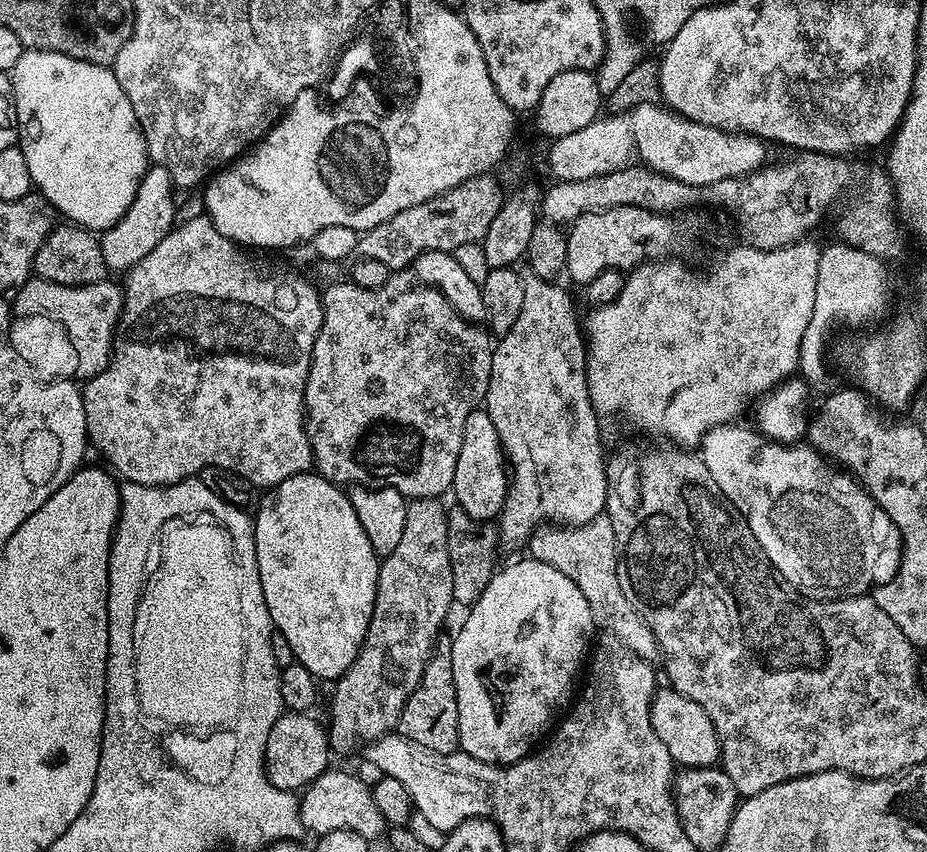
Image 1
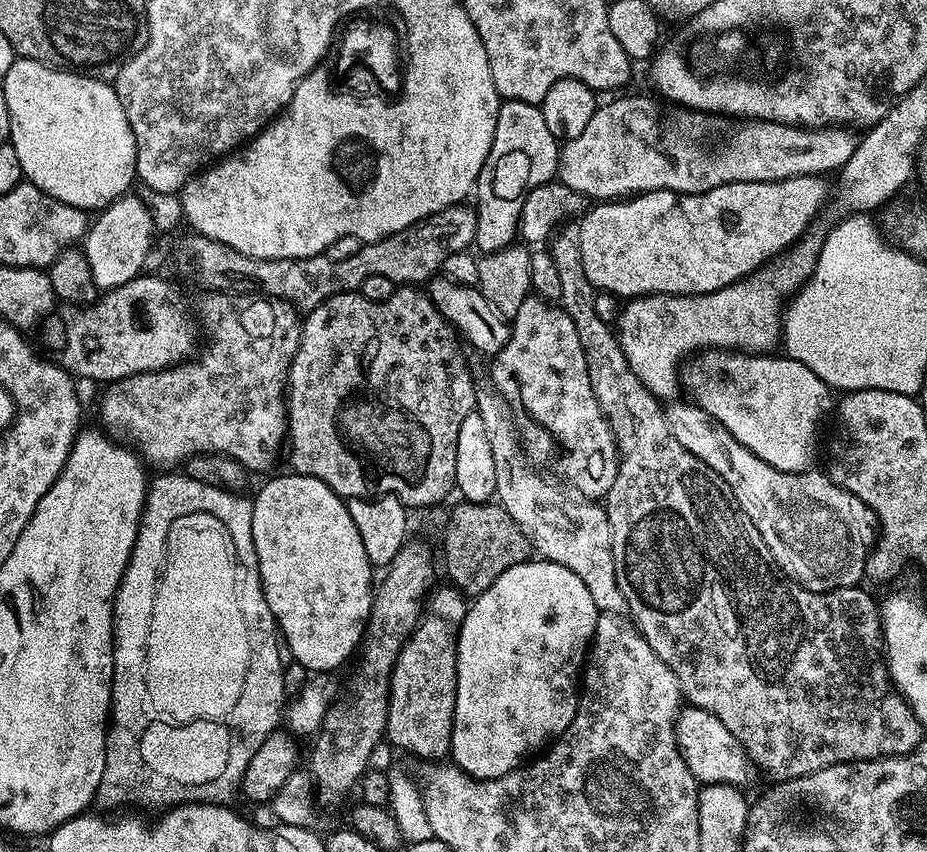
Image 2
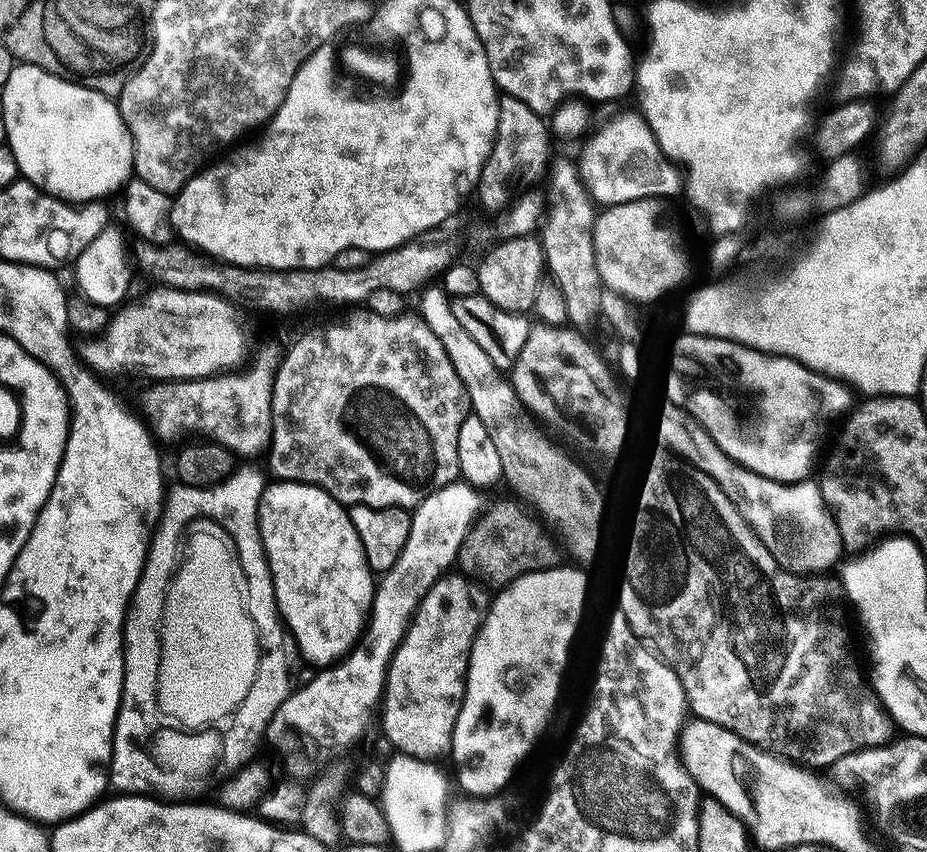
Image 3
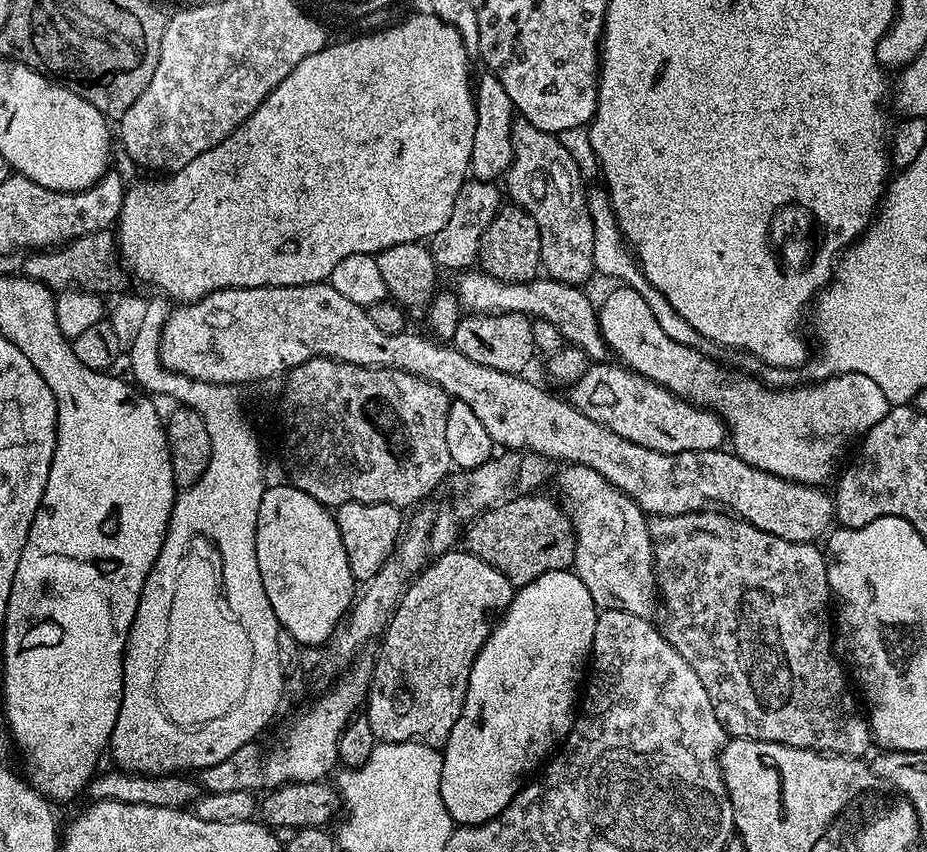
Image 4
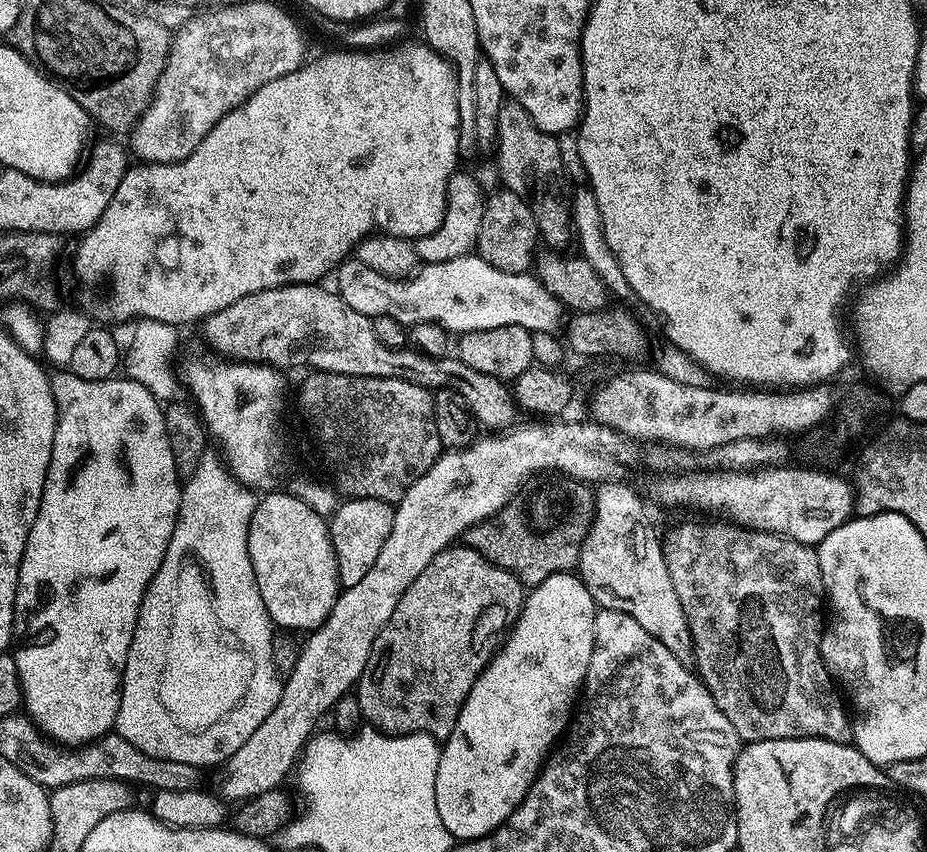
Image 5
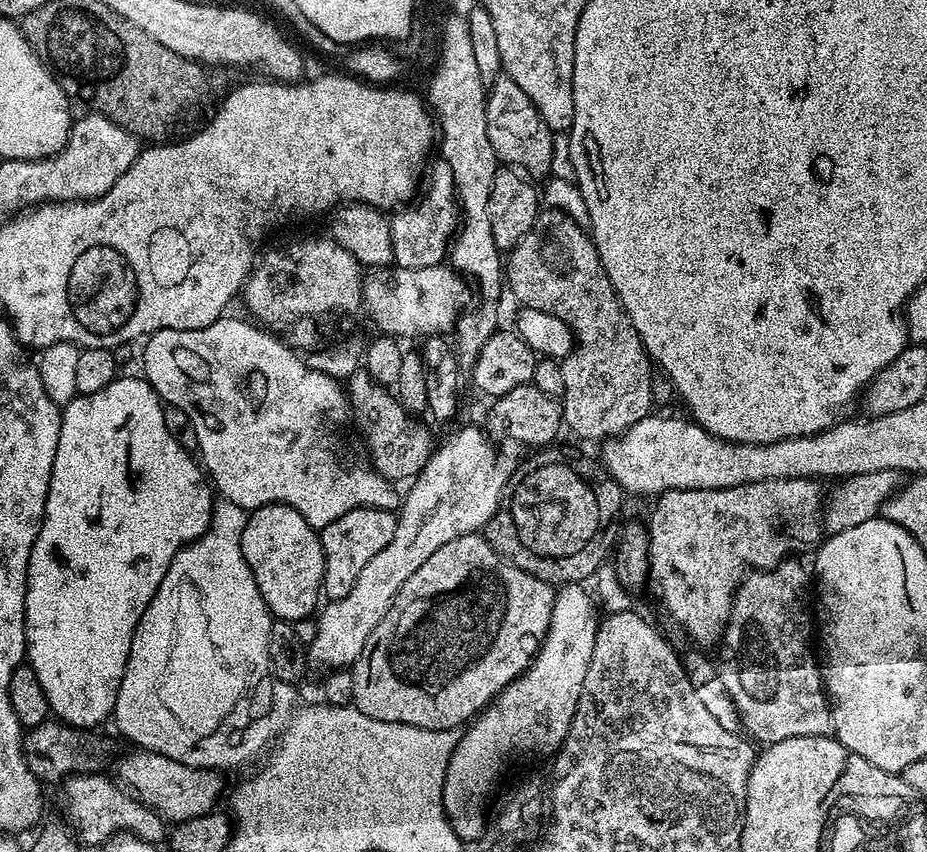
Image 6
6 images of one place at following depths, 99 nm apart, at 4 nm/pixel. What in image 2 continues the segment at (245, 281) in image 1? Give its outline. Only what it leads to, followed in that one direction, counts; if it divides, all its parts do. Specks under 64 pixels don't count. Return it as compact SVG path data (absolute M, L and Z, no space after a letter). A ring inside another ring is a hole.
M211 290L203 294L198 320L203 335L204 332L208 335L208 345L205 348L203 345L195 358L189 358L182 364L157 372L139 372L109 383L100 400L103 427L117 437L125 436L120 438L127 441L149 465L180 466L185 460L203 452L220 452L234 458L249 473L271 473L276 459L279 456L281 459L288 434L286 389L288 371L294 362L294 354L300 349L301 313L285 300L269 299L252 316L251 295Z

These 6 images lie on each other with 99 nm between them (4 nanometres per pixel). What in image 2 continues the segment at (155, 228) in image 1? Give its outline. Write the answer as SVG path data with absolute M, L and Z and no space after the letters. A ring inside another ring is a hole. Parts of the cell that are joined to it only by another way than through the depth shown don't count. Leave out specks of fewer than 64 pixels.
M125 194L103 209L89 225L82 242L82 251L90 263L91 276L97 289L104 292L125 285L141 275L152 248L151 236L156 231L148 205L141 197L139 199L132 195Z

